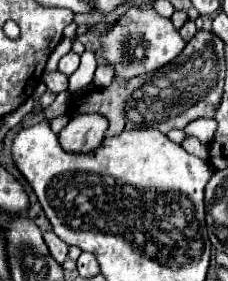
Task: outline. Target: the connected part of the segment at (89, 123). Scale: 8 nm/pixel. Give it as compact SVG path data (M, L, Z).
M82 113L68 121L68 125L58 133L60 145L70 153L94 151L108 129L108 119L96 113Z

